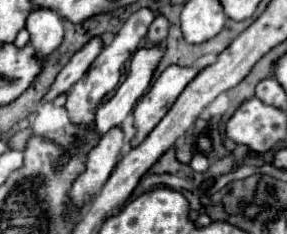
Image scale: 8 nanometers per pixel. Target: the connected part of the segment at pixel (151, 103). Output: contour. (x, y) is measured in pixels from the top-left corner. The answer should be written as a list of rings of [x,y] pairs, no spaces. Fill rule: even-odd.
[[[171,65],[161,73],[161,77],[151,85],[151,89],[139,99],[139,103],[133,109],[135,135],[129,141],[131,147],[137,147],[153,131],[153,127],[165,117],[175,99],[181,95],[181,91],[197,73],[199,69],[195,67],[177,67],[177,65]]]

